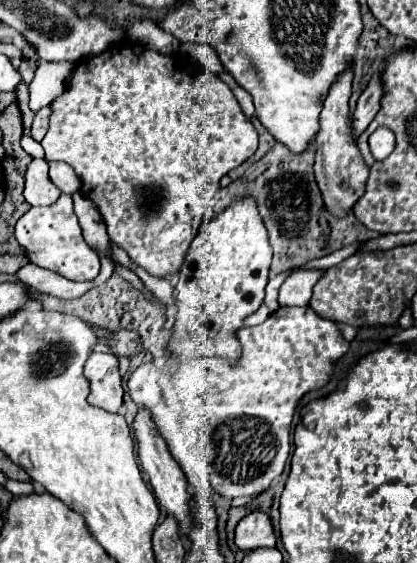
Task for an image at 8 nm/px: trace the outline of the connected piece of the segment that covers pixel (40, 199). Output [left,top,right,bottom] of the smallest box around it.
[24,158,60,207]

